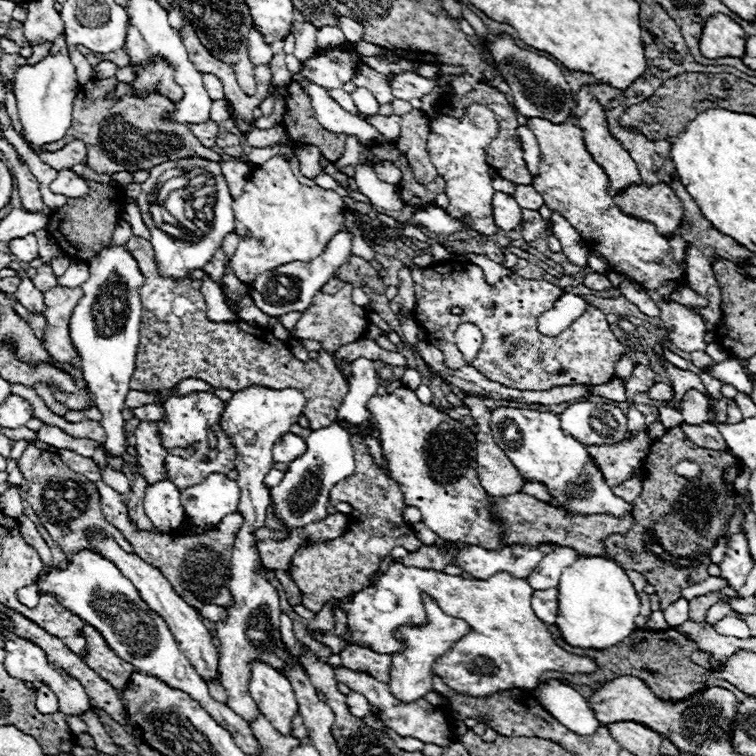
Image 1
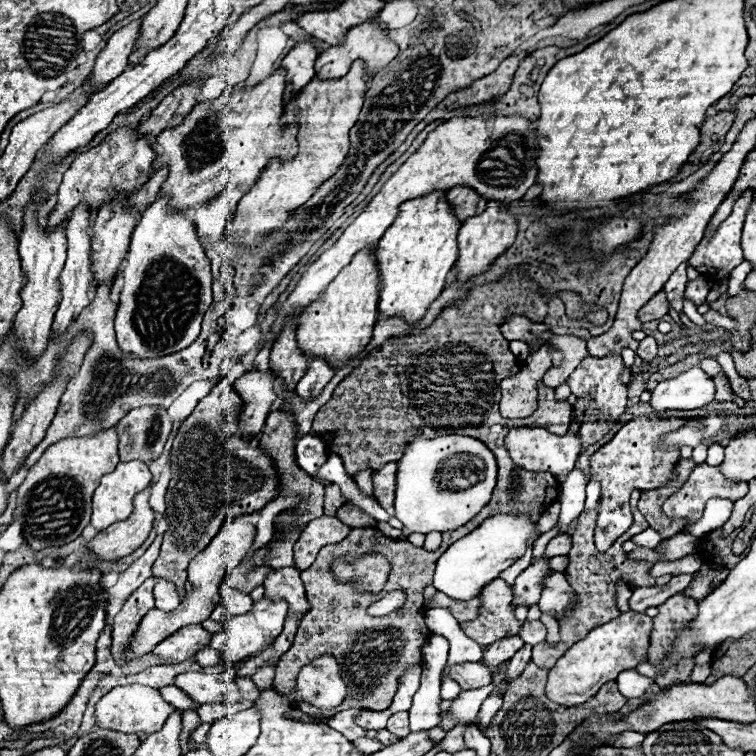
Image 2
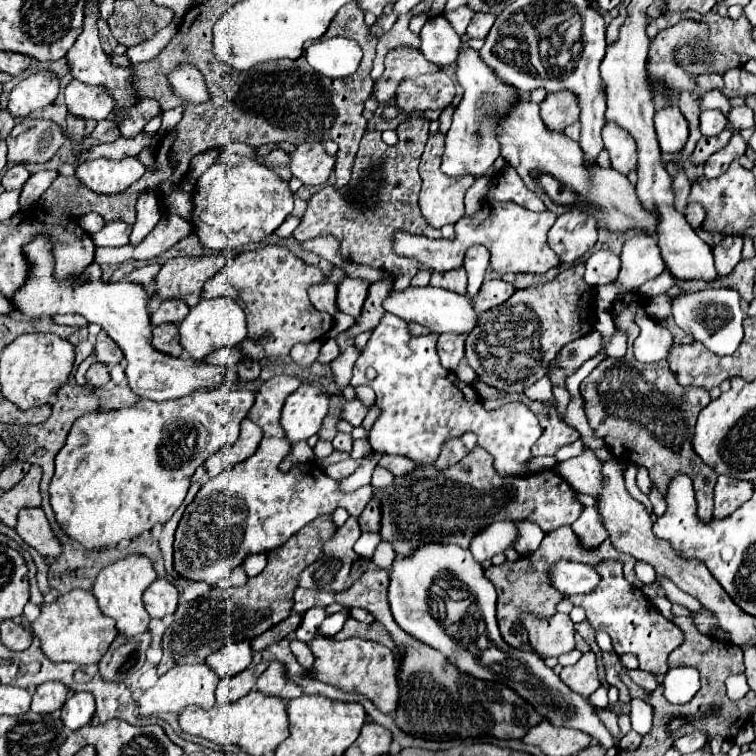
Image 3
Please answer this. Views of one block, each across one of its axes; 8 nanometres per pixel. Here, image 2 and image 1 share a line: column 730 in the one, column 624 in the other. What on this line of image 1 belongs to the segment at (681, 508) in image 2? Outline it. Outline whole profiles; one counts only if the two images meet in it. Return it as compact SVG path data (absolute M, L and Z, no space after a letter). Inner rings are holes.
M632 476L632 478L624 480L622 484L614 486L614 494L620 496L620 498L626 498L626 502L632 502L640 492L642 492L642 480L636 478L636 476Z

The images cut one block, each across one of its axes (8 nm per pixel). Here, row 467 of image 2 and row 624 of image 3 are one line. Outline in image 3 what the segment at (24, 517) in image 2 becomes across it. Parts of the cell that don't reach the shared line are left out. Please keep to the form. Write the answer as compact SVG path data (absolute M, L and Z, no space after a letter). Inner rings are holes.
M70 590L68 594L56 598L52 604L42 608L38 620L32 622L32 632L40 638L44 654L54 662L78 662L94 664L100 662L102 654L108 650L110 642L116 638L116 622L102 614L98 600L90 590Z

